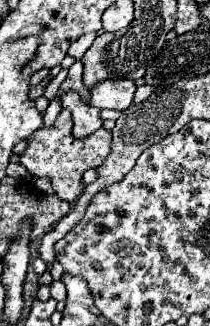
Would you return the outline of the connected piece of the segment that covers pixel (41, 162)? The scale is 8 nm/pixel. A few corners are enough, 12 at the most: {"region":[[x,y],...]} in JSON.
{"region":[[63,109],[21,155],[59,199],[75,203],[83,173],[111,151],[111,131],[75,139]]}

